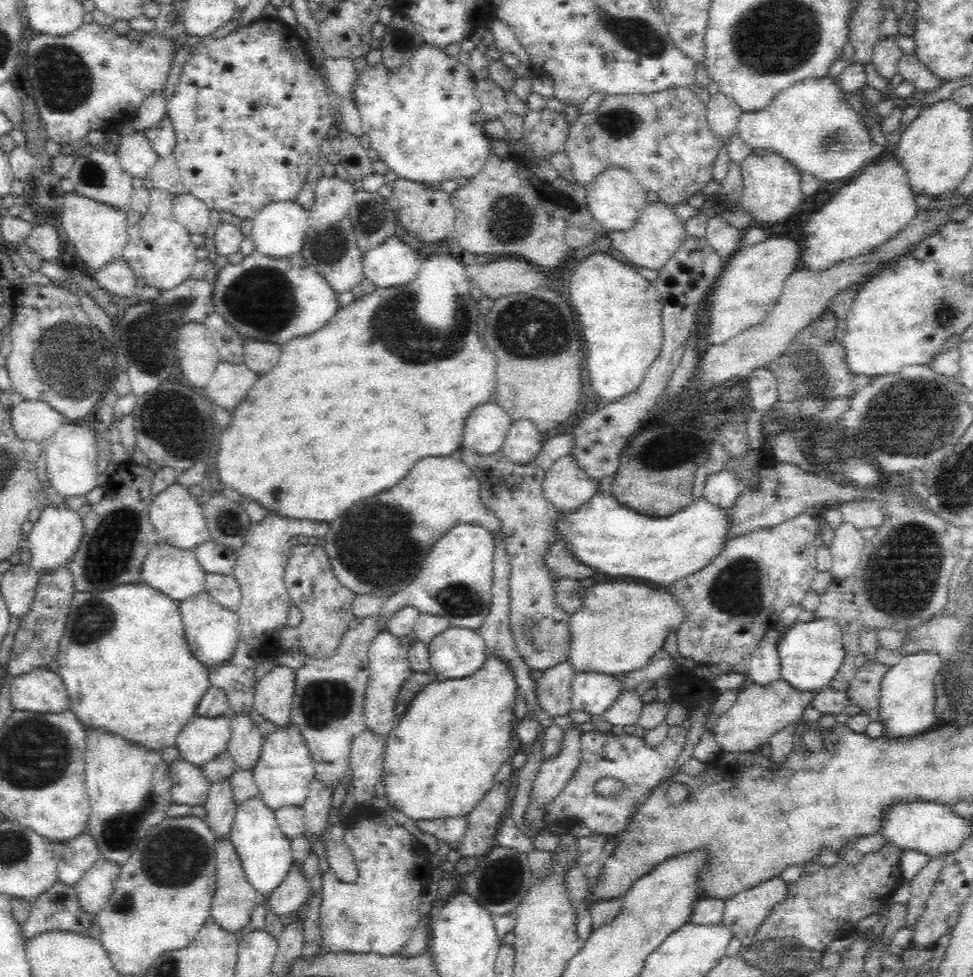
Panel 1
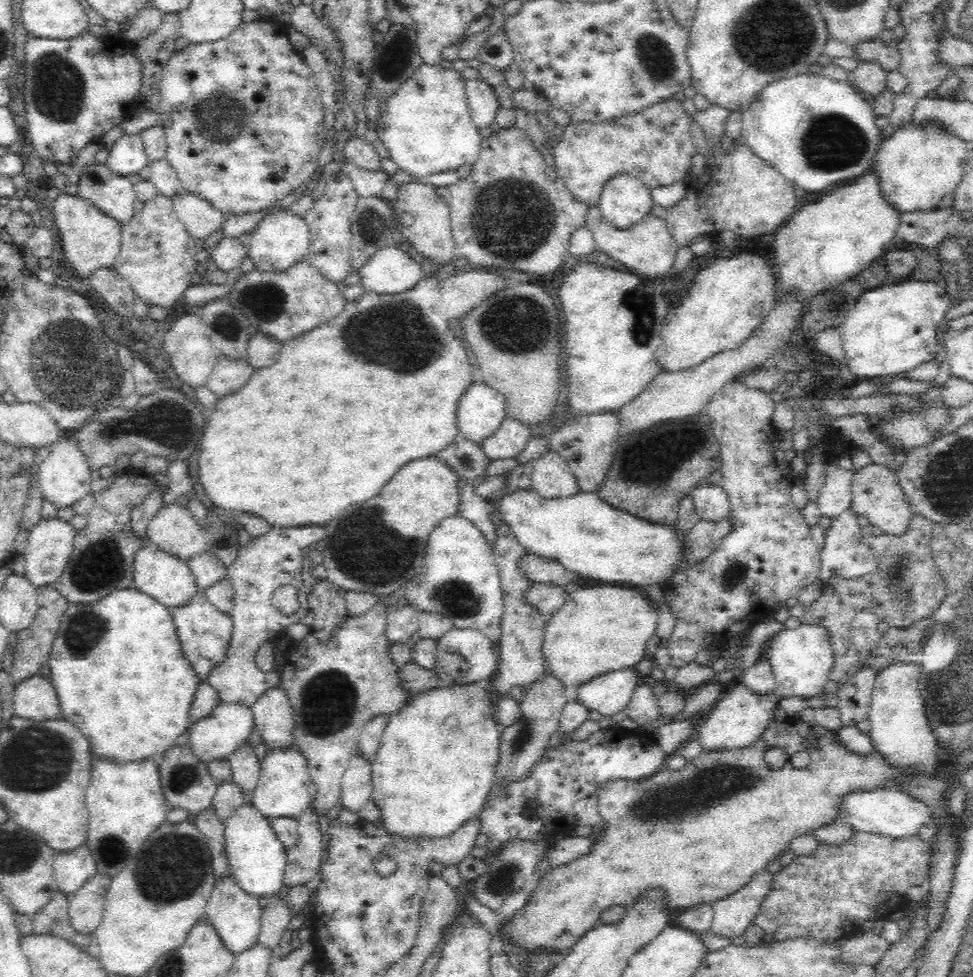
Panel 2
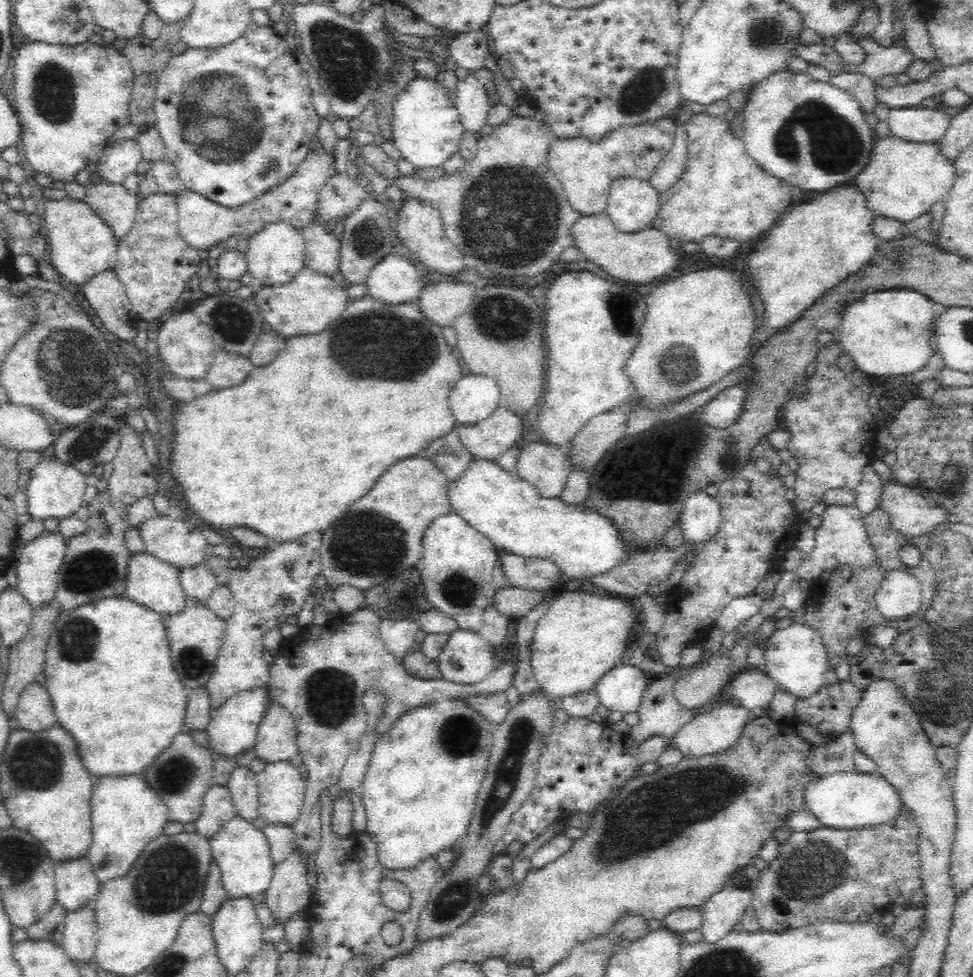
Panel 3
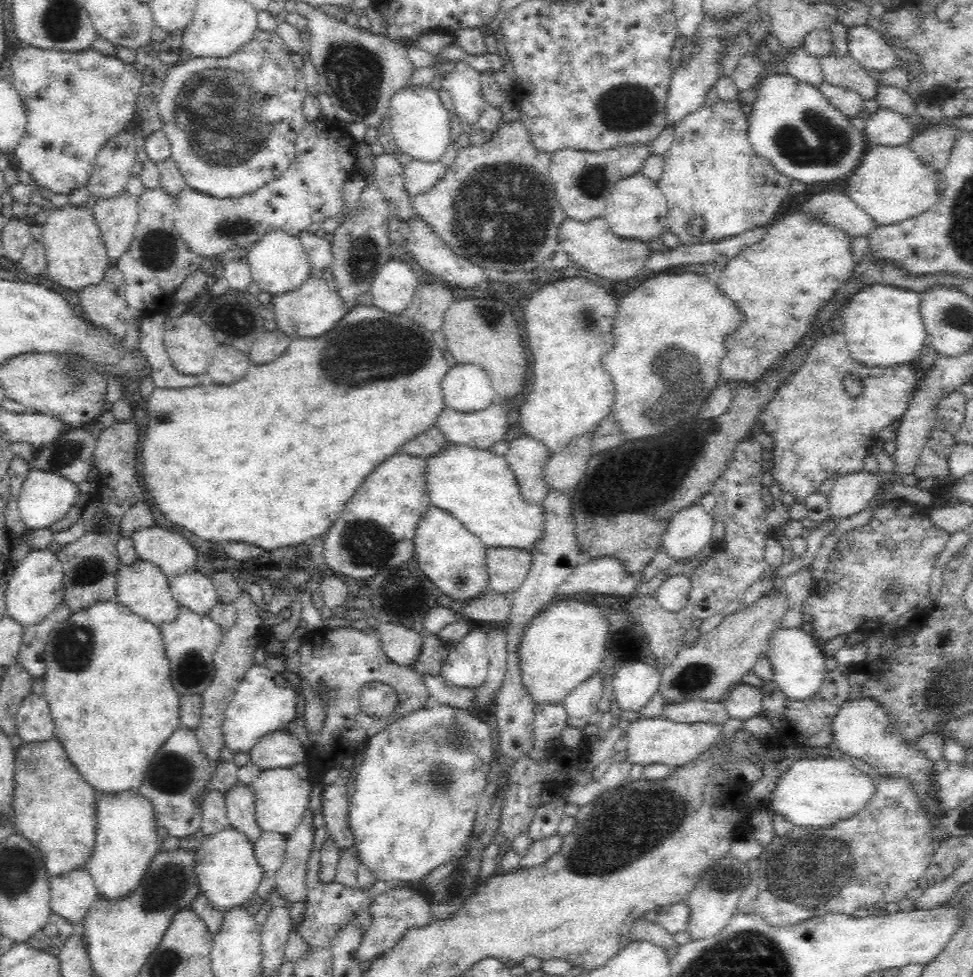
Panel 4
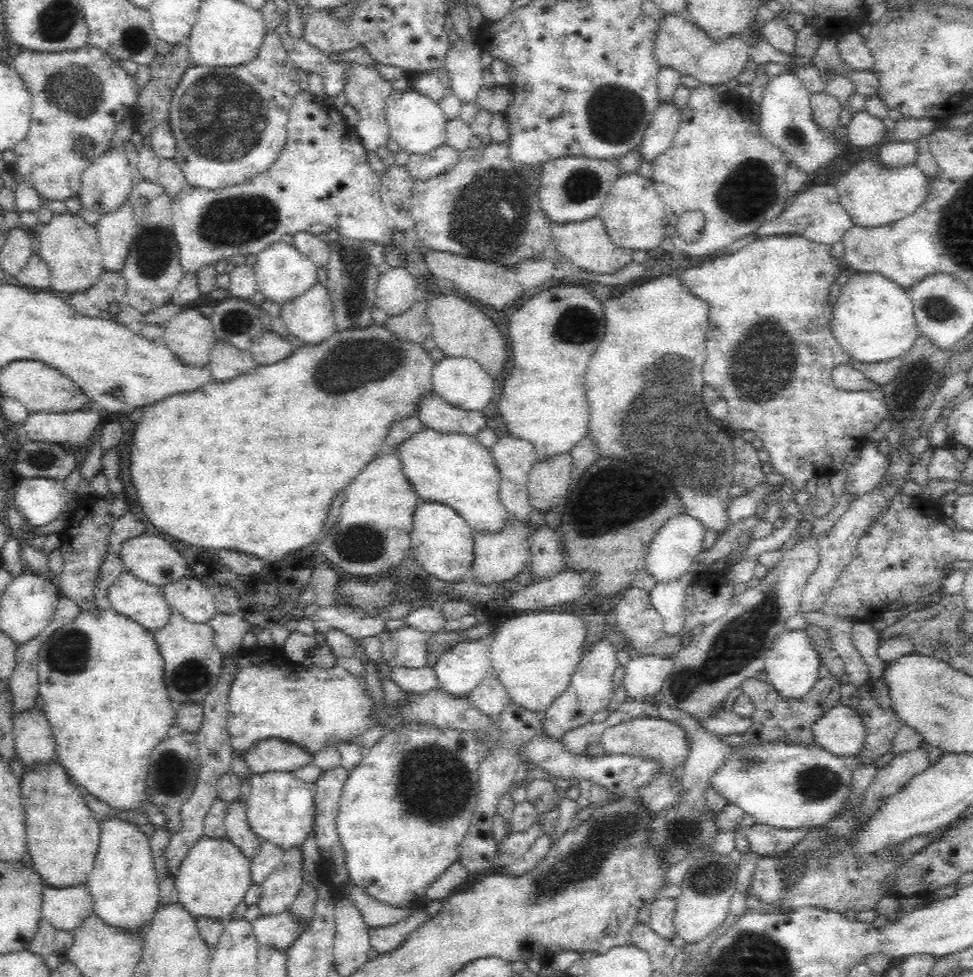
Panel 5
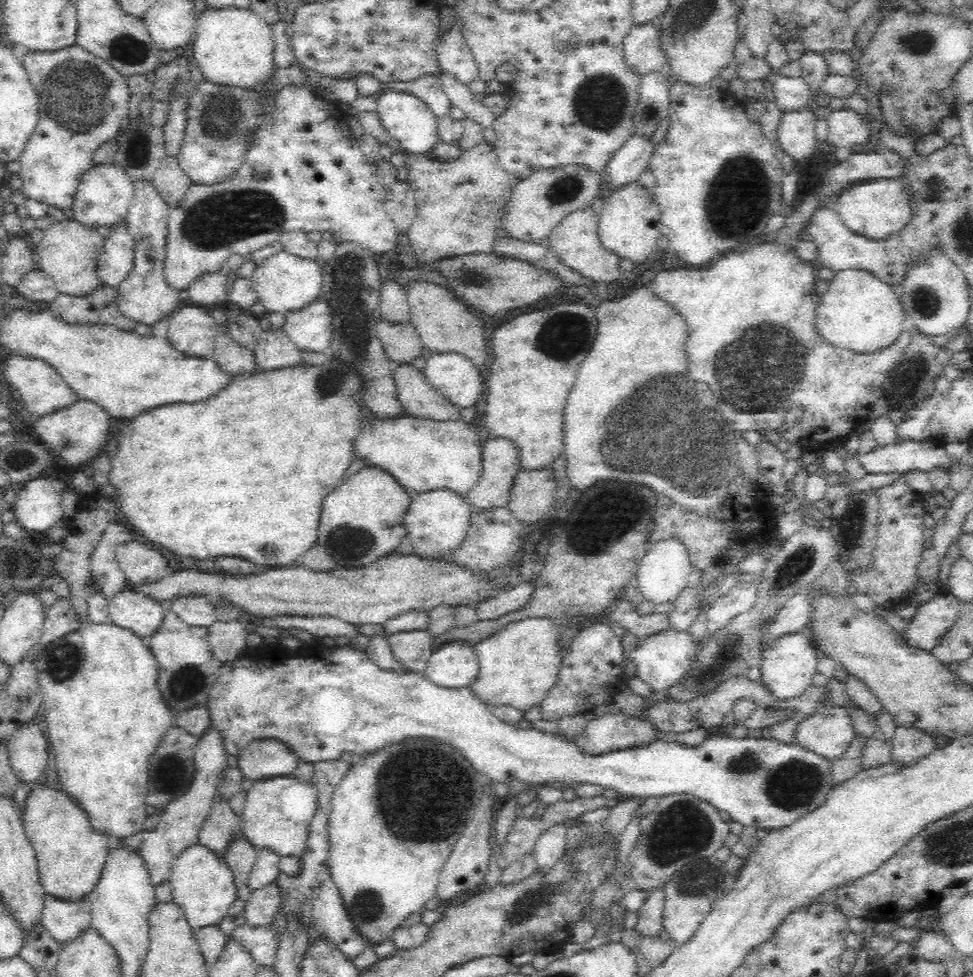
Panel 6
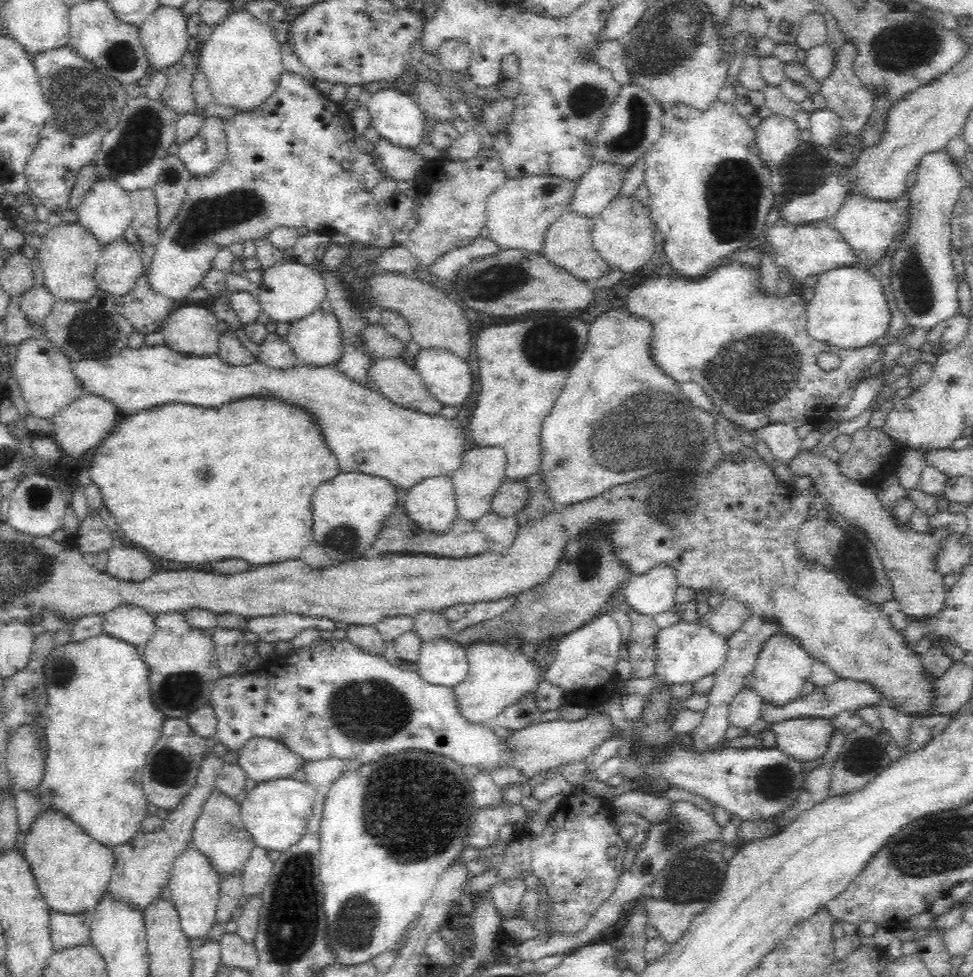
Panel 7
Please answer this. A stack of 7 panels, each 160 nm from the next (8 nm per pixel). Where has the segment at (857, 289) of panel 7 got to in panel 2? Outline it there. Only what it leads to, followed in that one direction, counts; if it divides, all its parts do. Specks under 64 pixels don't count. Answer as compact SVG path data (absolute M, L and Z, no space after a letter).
M908 281L906 284L880 285L880 288L865 292L855 301L838 326L843 336L846 359L844 363L852 373L867 381L872 381L878 376L894 378L912 375L914 368L935 359L936 326L944 321L943 315L950 304L946 289L942 285L933 286L932 283Z

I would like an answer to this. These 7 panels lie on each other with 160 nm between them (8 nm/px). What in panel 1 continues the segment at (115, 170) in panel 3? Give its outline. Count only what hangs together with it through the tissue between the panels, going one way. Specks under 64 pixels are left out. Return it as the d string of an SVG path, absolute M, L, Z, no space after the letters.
M140 134L123 136L118 148L111 149L124 172L143 179L147 177L150 167L158 160L158 155L150 149L150 143Z

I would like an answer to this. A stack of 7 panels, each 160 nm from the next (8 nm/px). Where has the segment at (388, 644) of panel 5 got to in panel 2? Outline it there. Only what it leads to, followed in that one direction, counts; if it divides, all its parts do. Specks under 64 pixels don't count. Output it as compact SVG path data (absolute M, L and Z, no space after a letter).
M410 604L402 605L394 612L388 612L385 621L385 635L388 642L393 646L406 643L419 629L419 612L420 610Z

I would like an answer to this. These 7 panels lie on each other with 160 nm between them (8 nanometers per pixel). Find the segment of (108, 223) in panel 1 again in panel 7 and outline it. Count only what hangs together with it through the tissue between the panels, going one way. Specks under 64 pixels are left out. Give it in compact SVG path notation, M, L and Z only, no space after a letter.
M77 220L71 224L62 222L55 227L49 227L42 239L39 260L44 272L44 290L54 300L90 298L96 289L93 274L102 251L94 235Z

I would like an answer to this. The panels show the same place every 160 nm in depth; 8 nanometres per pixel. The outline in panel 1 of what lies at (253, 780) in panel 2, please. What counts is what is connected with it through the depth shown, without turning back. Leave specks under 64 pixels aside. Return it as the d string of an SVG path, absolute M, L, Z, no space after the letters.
M247 713L234 717L231 742L228 743L227 751L236 763L237 770L252 772L259 763L264 738Z

